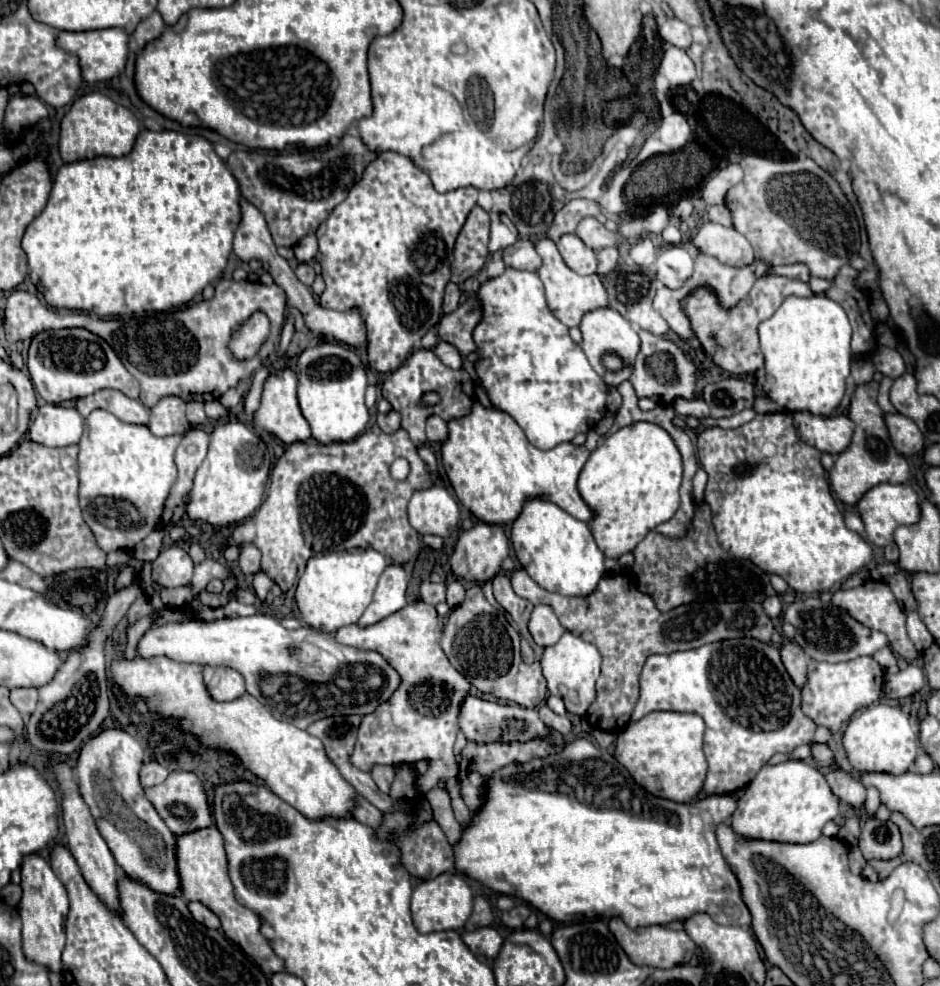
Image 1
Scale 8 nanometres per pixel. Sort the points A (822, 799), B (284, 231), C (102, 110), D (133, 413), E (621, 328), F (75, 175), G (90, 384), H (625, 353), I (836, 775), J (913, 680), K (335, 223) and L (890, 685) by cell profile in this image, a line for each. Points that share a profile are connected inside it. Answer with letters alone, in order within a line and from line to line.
A
B
C
D
E H
F
G
I
J L
K

